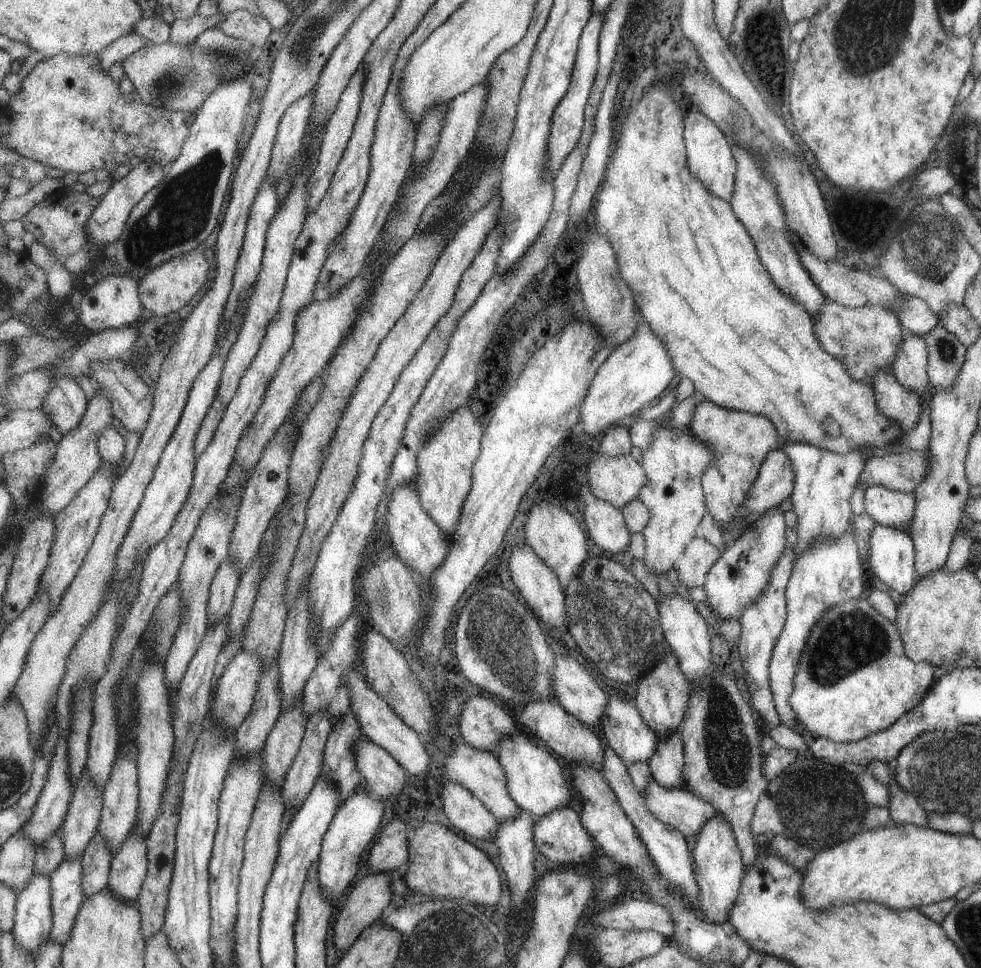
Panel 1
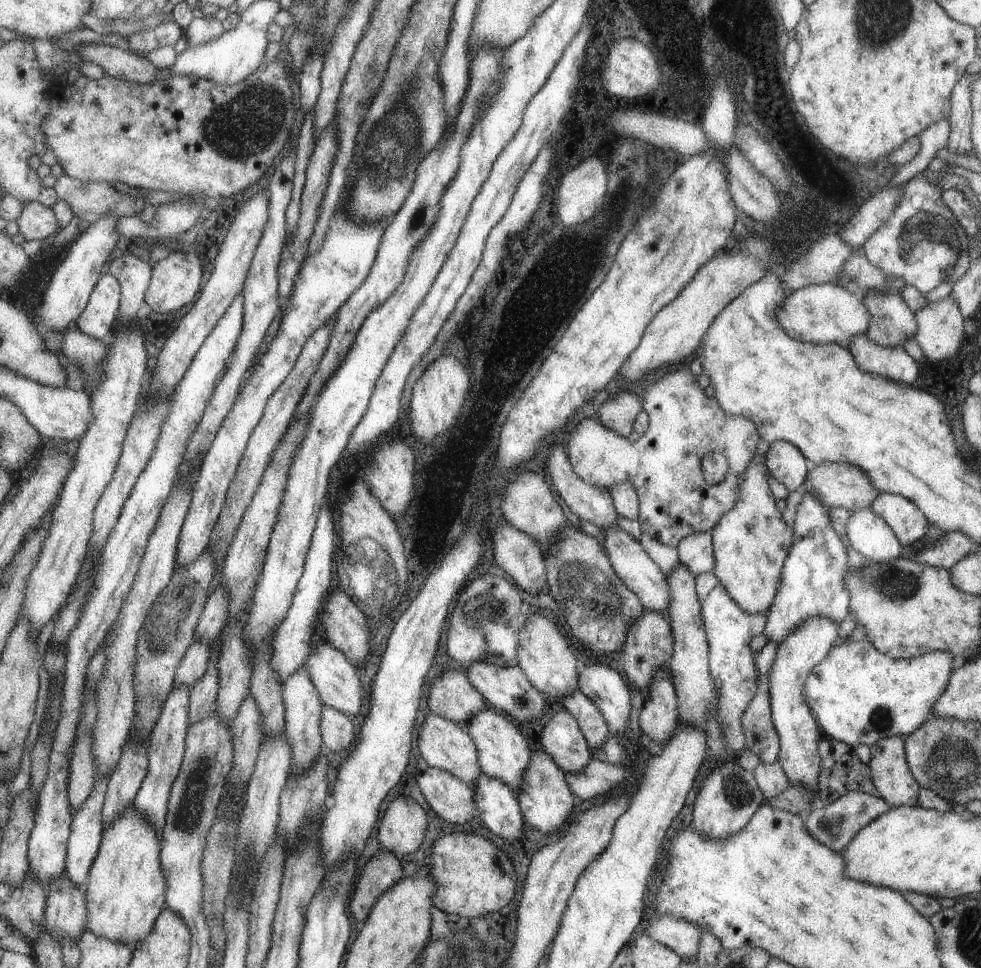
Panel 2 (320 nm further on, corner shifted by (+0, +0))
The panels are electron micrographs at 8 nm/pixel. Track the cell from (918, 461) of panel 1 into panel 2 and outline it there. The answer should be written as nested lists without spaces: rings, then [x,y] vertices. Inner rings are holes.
[[[845,463],[811,466],[801,490],[817,494],[824,508],[843,507],[850,511],[867,508],[879,493],[858,466]]]

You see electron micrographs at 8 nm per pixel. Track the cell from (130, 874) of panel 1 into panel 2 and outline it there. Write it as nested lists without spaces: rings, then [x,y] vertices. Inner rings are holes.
[[[187,685],[174,688],[163,705],[162,715],[155,723],[150,736],[150,767],[147,778],[134,799],[134,805],[143,813],[156,828],[163,840],[163,830],[166,826],[167,813],[170,806],[170,794],[175,779],[182,771],[182,764],[186,754],[186,738],[190,731],[190,696],[191,689]]]

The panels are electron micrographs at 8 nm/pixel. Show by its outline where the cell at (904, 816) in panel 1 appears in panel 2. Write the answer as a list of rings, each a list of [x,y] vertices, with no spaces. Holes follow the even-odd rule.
[[[893,735],[873,743],[870,746],[870,759],[867,766],[870,770],[871,782],[877,790],[876,796],[882,797],[890,808],[917,804],[920,786],[906,763],[905,739],[903,737]]]

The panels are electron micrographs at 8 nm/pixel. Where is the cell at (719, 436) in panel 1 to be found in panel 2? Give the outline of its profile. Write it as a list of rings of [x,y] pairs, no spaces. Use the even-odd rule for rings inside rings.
[[[755,453],[747,468],[738,475],[738,503],[729,508],[711,530],[714,558],[712,578],[716,578],[723,585],[727,594],[739,604],[739,608],[751,614],[765,613],[773,603],[782,578],[782,564],[791,548],[791,528],[783,524],[781,514],[775,508],[768,482],[763,457]]]

